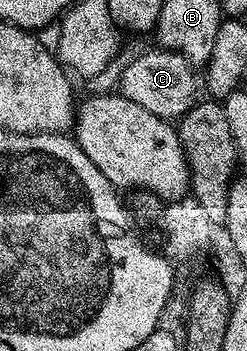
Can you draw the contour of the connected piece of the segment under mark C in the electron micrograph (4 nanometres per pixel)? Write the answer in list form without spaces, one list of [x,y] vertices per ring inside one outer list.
[[[155,49],[138,55],[132,63],[129,61],[125,65],[120,73],[119,93],[123,94],[126,100],[134,100],[134,104],[146,108],[146,112],[154,112],[154,116],[179,120],[187,110],[196,105],[196,93],[202,90],[201,79],[200,82],[196,79],[197,67],[175,50]]]

